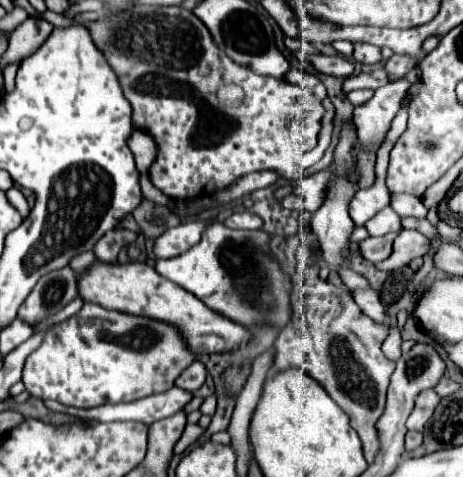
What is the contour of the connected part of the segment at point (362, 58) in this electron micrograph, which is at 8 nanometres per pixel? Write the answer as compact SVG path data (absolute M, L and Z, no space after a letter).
M354 43L354 53L352 53L352 57L356 59L356 61L360 61L360 63L368 63L368 65L372 65L372 63L378 63L382 57L380 57L380 47L374 47L374 45L370 45L370 43Z

